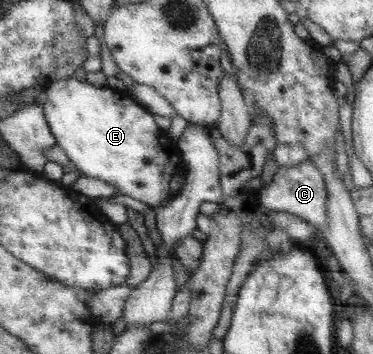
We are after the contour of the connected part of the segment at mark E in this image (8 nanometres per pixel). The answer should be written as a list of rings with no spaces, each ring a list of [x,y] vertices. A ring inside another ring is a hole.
[[[75,78],[53,80],[45,84],[45,102],[42,109],[48,129],[56,145],[66,154],[70,163],[80,175],[96,178],[115,188],[116,194],[130,196],[149,207],[159,207],[164,198],[169,198],[169,179],[177,164],[181,162],[175,142],[157,127],[153,115],[149,114],[127,90],[111,89],[108,86],[95,87],[79,82]]]

